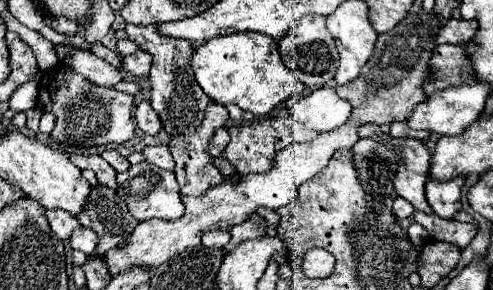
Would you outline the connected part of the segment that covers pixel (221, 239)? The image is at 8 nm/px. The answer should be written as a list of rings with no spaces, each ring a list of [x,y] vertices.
[[[209,231],[203,235],[203,245],[205,247],[225,247],[225,243],[229,241],[229,233],[227,231]]]

